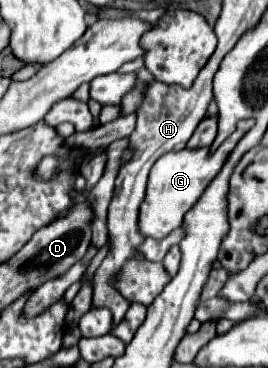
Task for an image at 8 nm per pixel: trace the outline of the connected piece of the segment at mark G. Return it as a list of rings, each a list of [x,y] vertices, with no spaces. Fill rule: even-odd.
[[[251,120],[239,122],[239,128],[233,132],[233,136],[229,136],[215,150],[213,156],[209,154],[209,148],[195,148],[195,150],[183,148],[179,152],[169,152],[167,156],[161,156],[155,162],[155,168],[151,170],[149,184],[147,184],[147,196],[145,196],[141,210],[139,210],[137,224],[139,224],[141,236],[161,240],[181,226],[185,212],[199,200],[199,196],[203,194],[207,184],[217,176],[219,168],[223,166],[223,162],[227,160],[227,156],[231,152],[231,146],[235,146],[239,142],[239,136],[243,132],[247,132],[247,128],[251,128]]]

